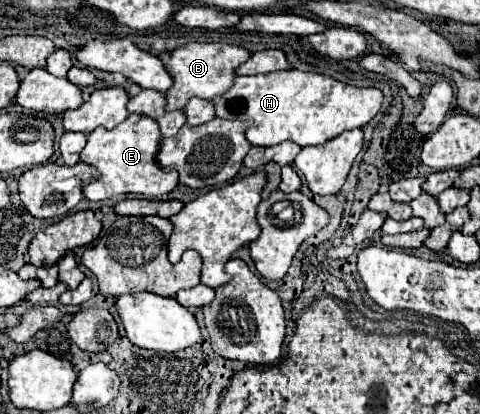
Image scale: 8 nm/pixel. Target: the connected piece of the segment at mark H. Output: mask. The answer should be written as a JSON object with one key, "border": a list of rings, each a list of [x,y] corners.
{"border":[[[281,70],[257,76],[237,76],[235,84],[221,96],[213,100],[217,116],[229,120],[247,120],[251,126],[247,128],[247,140],[253,146],[273,146],[283,140],[293,140],[299,146],[315,146],[323,144],[329,138],[353,128],[363,128],[371,122],[383,104],[383,92],[379,88],[357,88],[351,84],[343,84],[331,76],[317,72],[301,72],[301,70]]]}

